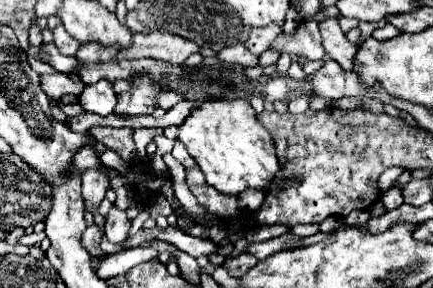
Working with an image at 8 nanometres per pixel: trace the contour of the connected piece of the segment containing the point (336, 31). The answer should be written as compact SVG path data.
M326 19L320 23L320 33L322 33L322 39L324 39L324 49L326 53L340 63L342 69L346 71L352 71L354 69L354 55L358 51L358 45L350 43L346 39L346 35L342 33L340 25L338 25L338 19Z

